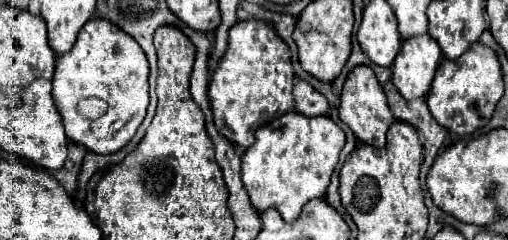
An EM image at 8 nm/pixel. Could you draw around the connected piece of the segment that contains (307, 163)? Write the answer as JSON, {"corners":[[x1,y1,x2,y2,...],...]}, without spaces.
{"corners":[[290,111,270,121,268,125,262,125,256,131,256,143,248,147,246,153,242,155,242,183,250,197,250,203,260,213,264,213,266,209,276,209,284,221,288,223,296,221,296,217,300,217,304,203,316,197,324,197,342,147,344,147,344,131,326,115,304,117,296,111]]}

